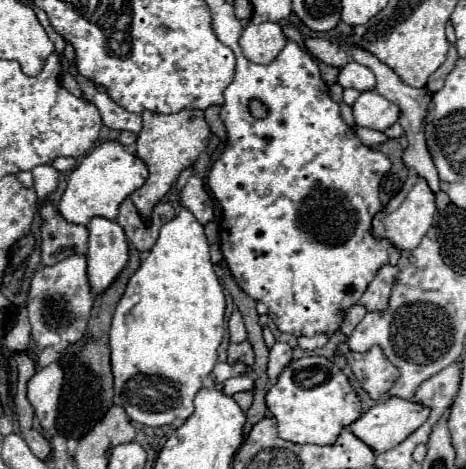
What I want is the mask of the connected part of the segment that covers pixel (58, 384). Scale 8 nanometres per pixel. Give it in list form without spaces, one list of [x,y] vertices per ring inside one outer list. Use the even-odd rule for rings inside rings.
[[[52,362],[44,370],[38,370],[28,382],[28,400],[44,430],[54,428],[60,388],[62,388],[60,362]]]

